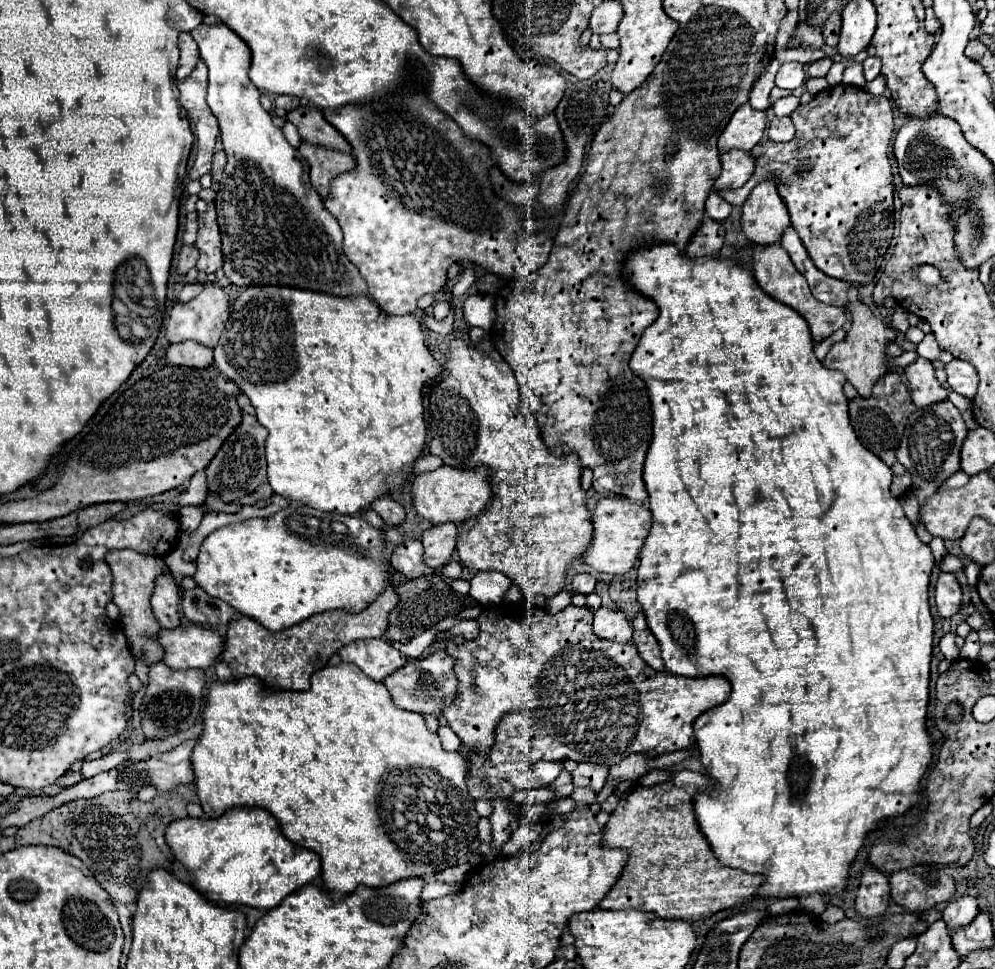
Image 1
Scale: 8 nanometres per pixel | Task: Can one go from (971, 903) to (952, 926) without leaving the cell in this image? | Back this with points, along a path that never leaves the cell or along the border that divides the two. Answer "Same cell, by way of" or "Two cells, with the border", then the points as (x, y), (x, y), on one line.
Same cell, by way of (961, 915)

